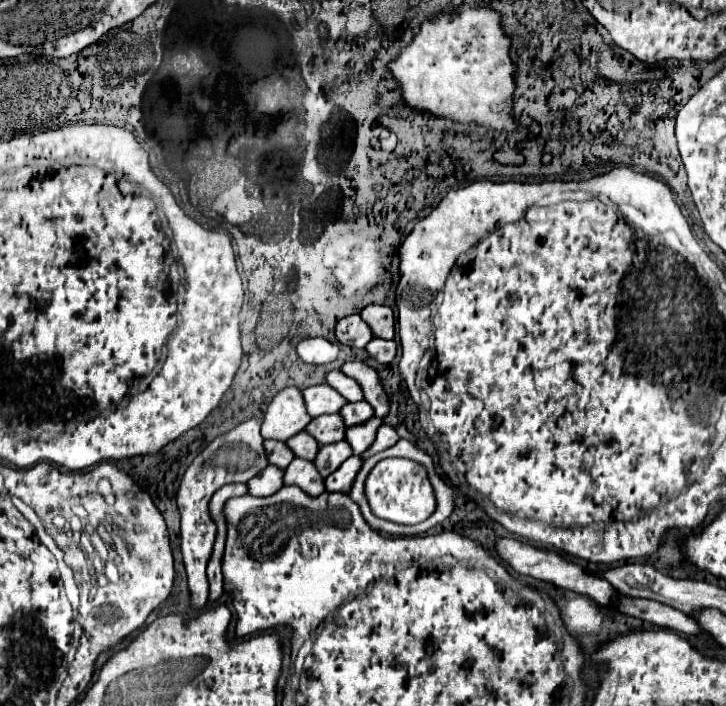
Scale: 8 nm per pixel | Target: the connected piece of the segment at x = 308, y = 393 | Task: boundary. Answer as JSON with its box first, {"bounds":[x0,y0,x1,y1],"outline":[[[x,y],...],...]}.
{"bounds":[302,385,344,417],"outline":[[[316,385],[302,389],[306,413],[310,417],[320,417],[324,413],[338,413],[340,405],[344,405],[344,397],[340,397],[332,387],[328,385]]]}

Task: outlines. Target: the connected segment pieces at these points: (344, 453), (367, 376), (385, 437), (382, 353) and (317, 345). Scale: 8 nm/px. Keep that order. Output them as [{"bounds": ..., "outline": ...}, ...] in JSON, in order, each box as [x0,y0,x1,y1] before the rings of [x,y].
[{"bounds":[314,441,352,477],"outline":[[[338,441],[338,443],[330,443],[330,445],[322,445],[318,449],[318,455],[314,459],[316,469],[320,471],[322,477],[328,477],[330,473],[334,473],[348,457],[352,455],[352,449],[346,441]]]},{"bounds":[342,361,388,417],"outline":[[[346,361],[342,365],[342,373],[358,381],[364,393],[364,401],[372,405],[376,417],[384,417],[384,413],[388,413],[388,397],[384,397],[384,389],[380,389],[380,381],[372,367],[360,361]]]},{"bounds":[360,425,400,459],"outline":[[[380,425],[380,429],[378,429],[378,433],[376,433],[376,439],[374,439],[374,443],[360,455],[360,459],[368,459],[368,457],[372,457],[374,453],[380,453],[380,451],[384,451],[384,449],[388,449],[390,445],[394,445],[396,441],[398,441],[400,437],[398,437],[398,433],[390,427],[390,425]]]},{"bounds":[366,339,396,363],"outline":[[[372,339],[366,345],[366,351],[370,357],[374,357],[378,363],[390,363],[396,355],[396,343],[394,341],[386,341],[386,339]]]},{"bounds":[296,339,338,365],"outline":[[[302,339],[296,345],[296,353],[304,363],[312,363],[312,365],[322,365],[322,363],[330,363],[338,357],[338,345],[326,341],[326,339]]]}]

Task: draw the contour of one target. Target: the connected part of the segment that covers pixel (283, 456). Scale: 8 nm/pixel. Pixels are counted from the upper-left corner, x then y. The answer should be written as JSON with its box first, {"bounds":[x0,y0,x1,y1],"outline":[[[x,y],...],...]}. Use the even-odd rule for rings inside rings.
{"bounds":[264,441,294,469],"outline":[[[264,441],[264,449],[268,455],[268,463],[276,465],[278,469],[286,469],[290,465],[290,461],[294,459],[290,449],[282,441]]]}

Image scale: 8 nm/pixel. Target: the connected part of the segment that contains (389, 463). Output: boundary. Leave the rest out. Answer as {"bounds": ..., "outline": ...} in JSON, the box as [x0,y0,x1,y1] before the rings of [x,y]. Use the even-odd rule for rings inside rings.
{"bounds":[364,459,436,525],"outline":[[[382,459],[380,463],[376,463],[376,467],[370,471],[366,479],[364,491],[372,513],[392,523],[416,525],[428,519],[432,515],[432,509],[436,507],[434,491],[426,477],[426,471],[422,469],[420,463],[410,459]]]}

